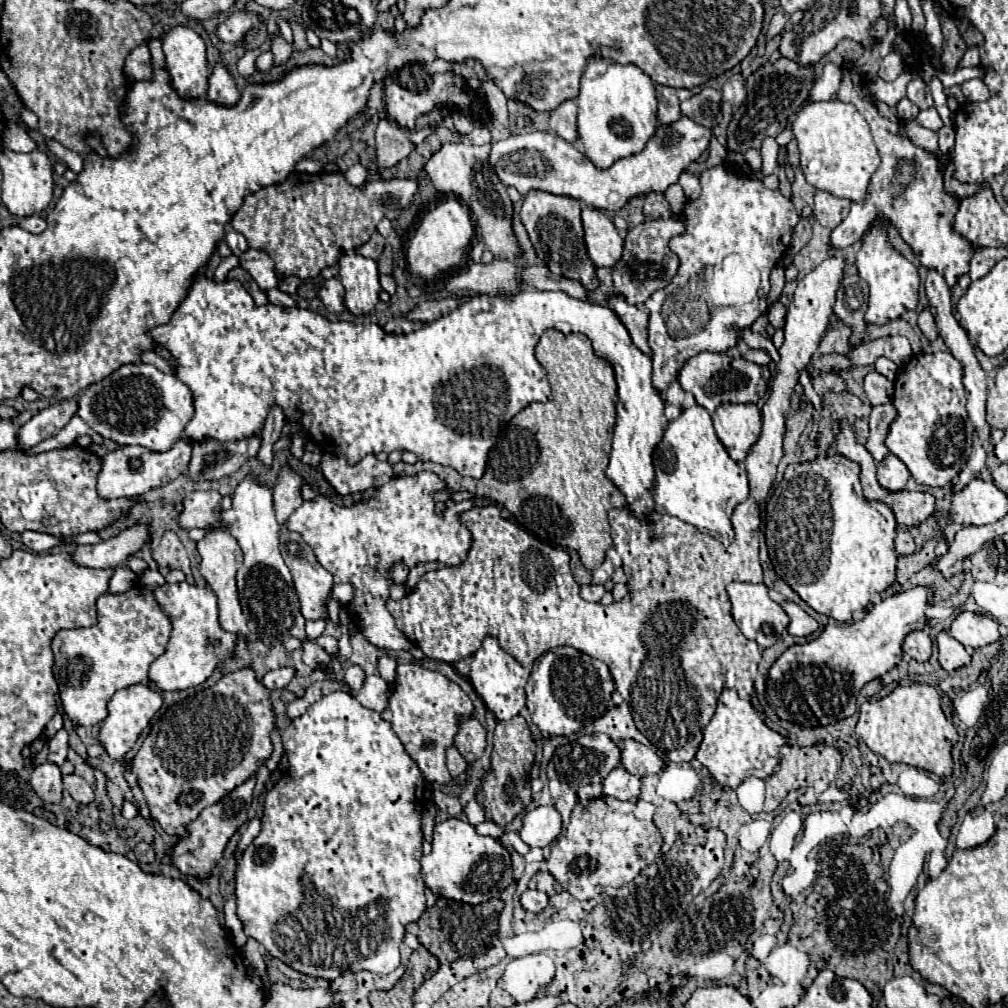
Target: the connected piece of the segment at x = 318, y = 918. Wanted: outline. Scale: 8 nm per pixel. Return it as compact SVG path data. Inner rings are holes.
M348 666L344 670L342 682L350 690L348 692L336 690L328 696L322 696L318 702L310 704L300 718L292 720L290 726L282 732L284 750L290 762L288 774L268 792L264 814L262 814L262 830L252 840L252 844L244 850L242 858L238 860L236 874L234 874L236 876L236 906L238 906L238 916L244 924L244 934L264 944L272 956L284 960L294 970L328 980L328 982L336 980L346 970L352 970L352 972L370 970L370 972L380 972L380 974L388 974L396 970L396 966L400 964L398 946L404 938L406 924L416 922L426 910L426 898L424 898L426 886L420 874L420 856L422 856L420 818L422 818L422 802L424 802L424 778L416 762L408 756L400 738L394 734L392 726L380 716L380 712L364 708L356 700L356 692L362 688L364 678L366 674L360 666Z

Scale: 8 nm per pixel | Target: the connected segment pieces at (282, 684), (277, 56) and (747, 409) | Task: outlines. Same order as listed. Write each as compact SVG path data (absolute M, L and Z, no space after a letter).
M282 666L282 668L270 670L270 672L262 678L262 684L264 684L268 690L284 690L284 688L288 686L288 682L292 680L294 674L296 674L296 668L294 668L294 666Z
M276 34L272 40L272 54L274 54L274 66L280 66L290 58L292 46L280 34Z
M722 404L714 414L714 428L732 460L744 462L762 430L762 416L754 404Z

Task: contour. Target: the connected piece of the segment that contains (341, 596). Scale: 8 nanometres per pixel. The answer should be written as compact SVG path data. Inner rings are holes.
M338 584L338 586L334 586L334 590L332 590L332 594L329 595L327 599L327 604L330 600L338 600L340 605L347 604L354 595L353 587L348 586L348 584Z

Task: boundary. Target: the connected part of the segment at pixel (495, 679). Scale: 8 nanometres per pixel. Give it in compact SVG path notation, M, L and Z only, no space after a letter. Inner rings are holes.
M486 638L482 642L482 648L474 654L472 666L470 666L470 682L476 690L476 694L482 698L486 708L498 718L498 720L510 720L526 706L526 692L524 684L530 676L530 668L524 668L516 662L514 656L504 652L496 638Z

